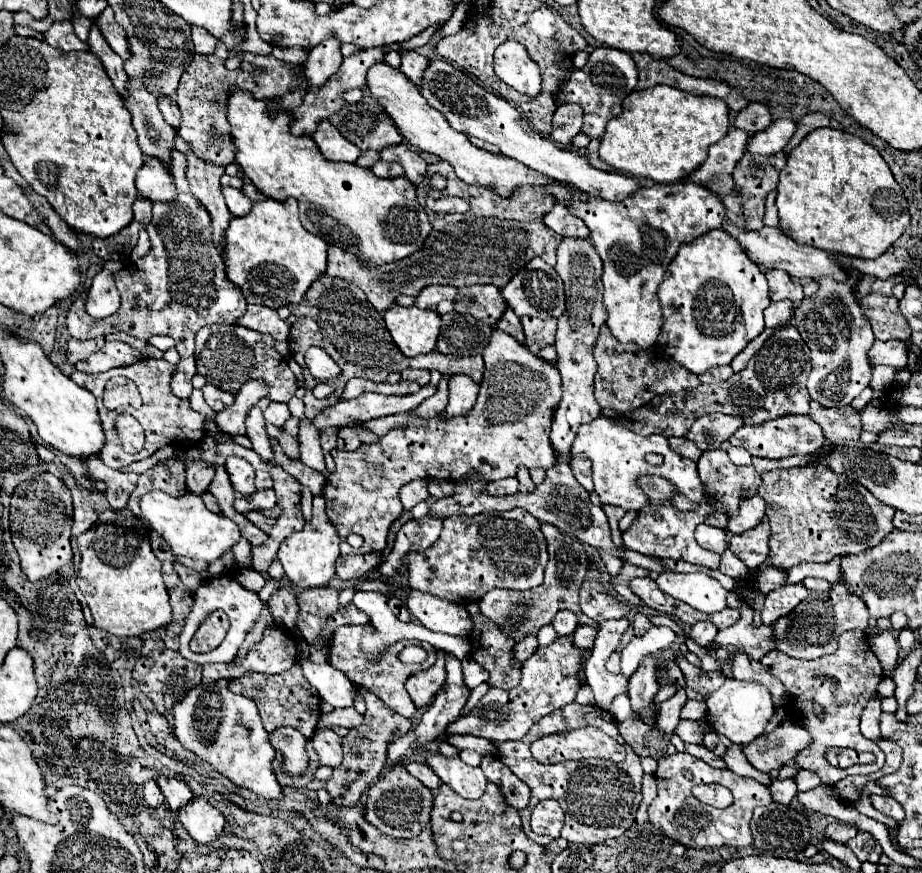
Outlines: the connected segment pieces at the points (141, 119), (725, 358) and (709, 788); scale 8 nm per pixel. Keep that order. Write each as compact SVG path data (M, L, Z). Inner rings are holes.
M128 78L128 98L124 106L132 114L132 126L138 134L138 144L144 154L156 156L170 166L170 148L174 146L174 130L158 112L158 100L140 78Z
M710 230L690 244L682 244L682 250L672 260L666 280L658 288L658 298L662 302L664 326L660 332L658 348L674 358L678 364L694 374L704 374L714 366L726 366L732 358L746 348L750 340L764 332L762 312L770 304L768 282L758 266L742 252L740 244L726 236L722 230Z
M715 783L695 786L692 789L692 793L700 802L710 804L710 806L714 806L714 808L726 808L726 806L732 804L732 792Z

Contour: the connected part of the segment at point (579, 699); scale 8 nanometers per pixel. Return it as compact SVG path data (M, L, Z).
M580 686L580 690L576 694L575 702L583 706L595 705L594 694L592 694L590 686Z

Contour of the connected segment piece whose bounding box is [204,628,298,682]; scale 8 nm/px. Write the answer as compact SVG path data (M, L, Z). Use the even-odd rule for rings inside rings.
M272 628L264 630L264 636L258 644L248 648L242 660L234 658L228 664L204 664L204 680L230 680L244 676L244 672L266 672L280 674L296 664L296 642L294 636L286 630Z

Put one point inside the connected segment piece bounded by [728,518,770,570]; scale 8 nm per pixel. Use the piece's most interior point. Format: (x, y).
(751, 547)

